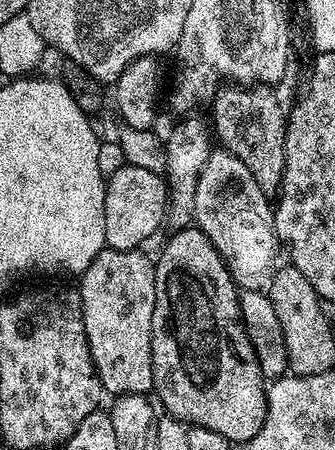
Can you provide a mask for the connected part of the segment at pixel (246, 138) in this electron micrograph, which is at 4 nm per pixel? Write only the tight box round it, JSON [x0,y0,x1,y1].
[212,86,288,194]

